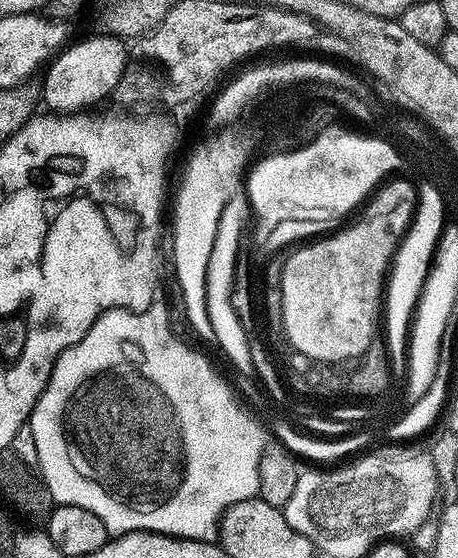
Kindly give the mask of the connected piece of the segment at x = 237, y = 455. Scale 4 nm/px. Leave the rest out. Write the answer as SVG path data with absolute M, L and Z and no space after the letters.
M157 302L142 312L129 312L125 308L112 308L104 312L91 326L91 330L83 334L78 344L59 354L51 370L51 378L39 402L35 402L35 410L29 415L27 432L33 435L33 448L37 451L36 467L54 505L83 506L83 510L91 510L91 514L96 514L99 522L103 522L110 537L128 532L158 532L164 536L180 536L184 540L213 542L219 536L222 513L235 502L252 500L258 495L259 469L255 466L255 458L262 453L261 435L249 424L250 414L237 411L232 394L226 391L216 369L209 366L203 351L187 354L182 347L175 346L172 338L167 338L167 329L163 323L165 317L166 313L161 311L160 303Z

